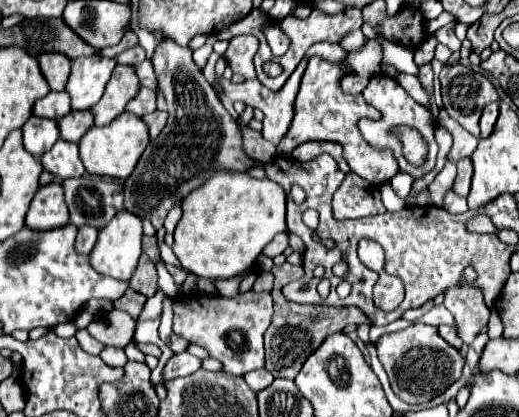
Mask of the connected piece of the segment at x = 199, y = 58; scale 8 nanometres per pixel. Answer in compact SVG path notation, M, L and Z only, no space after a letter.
M209 36L207 43L193 52L193 60L200 70L204 68L209 55L213 51L213 45L216 41L217 38L215 36Z

